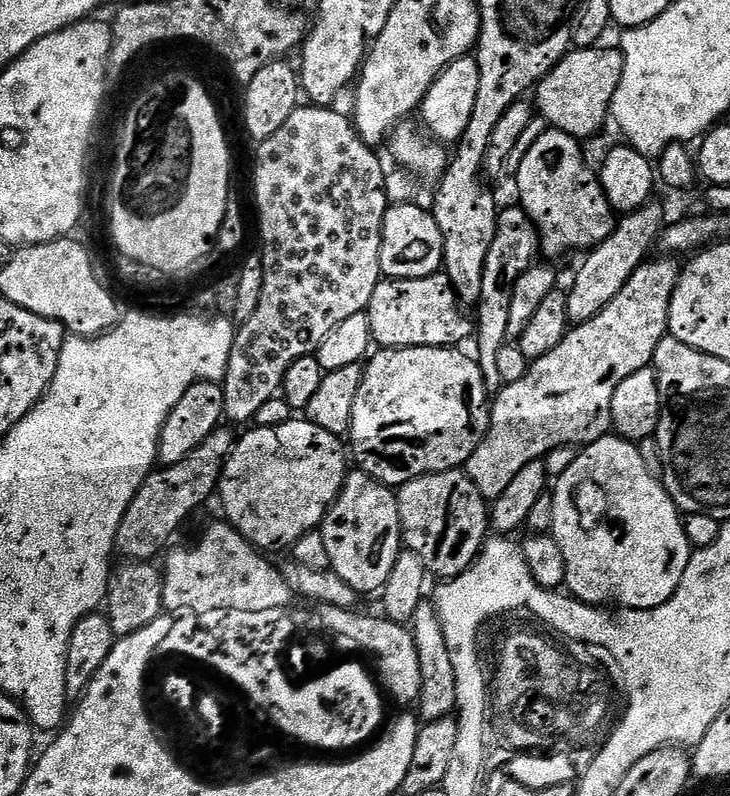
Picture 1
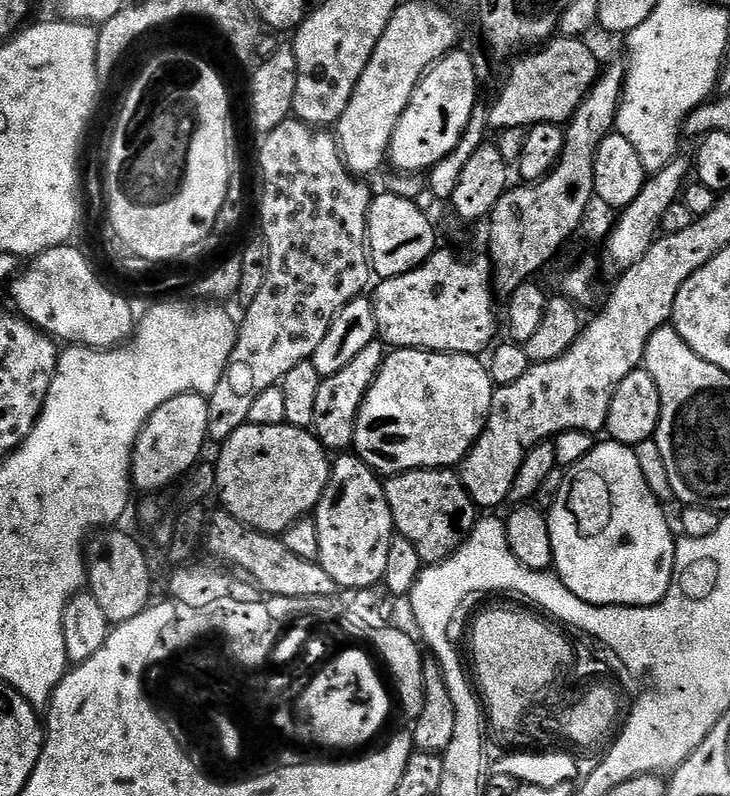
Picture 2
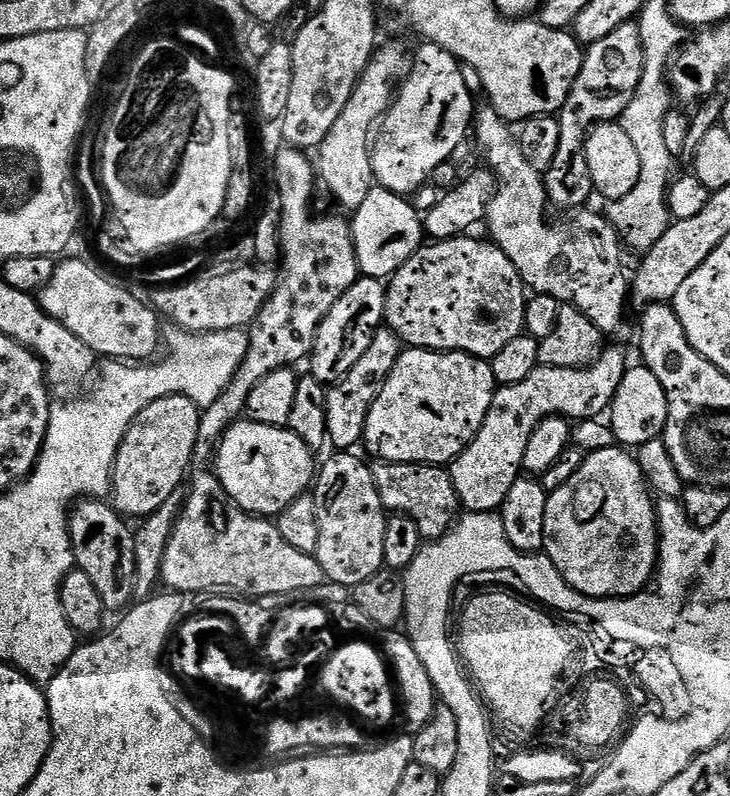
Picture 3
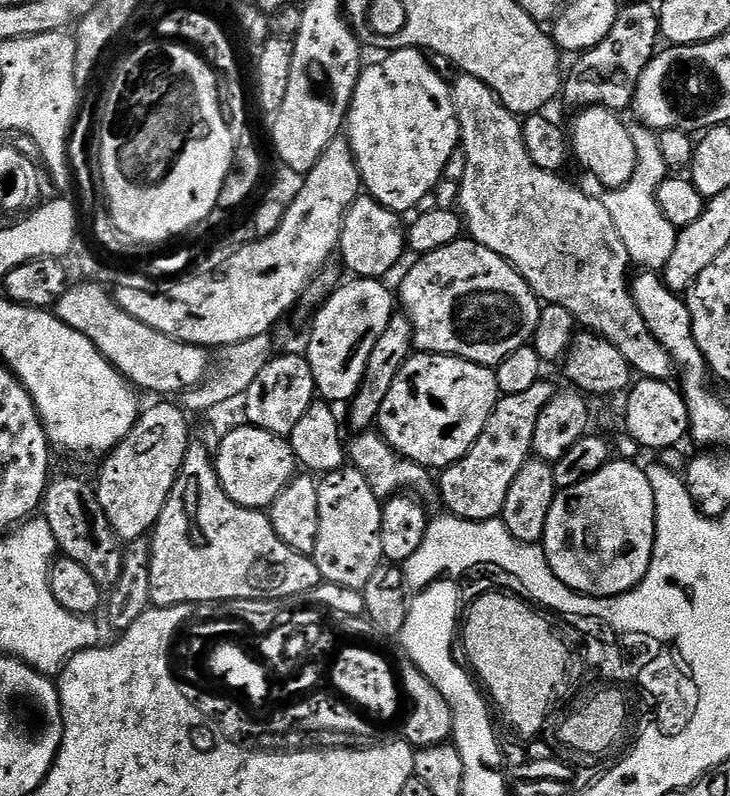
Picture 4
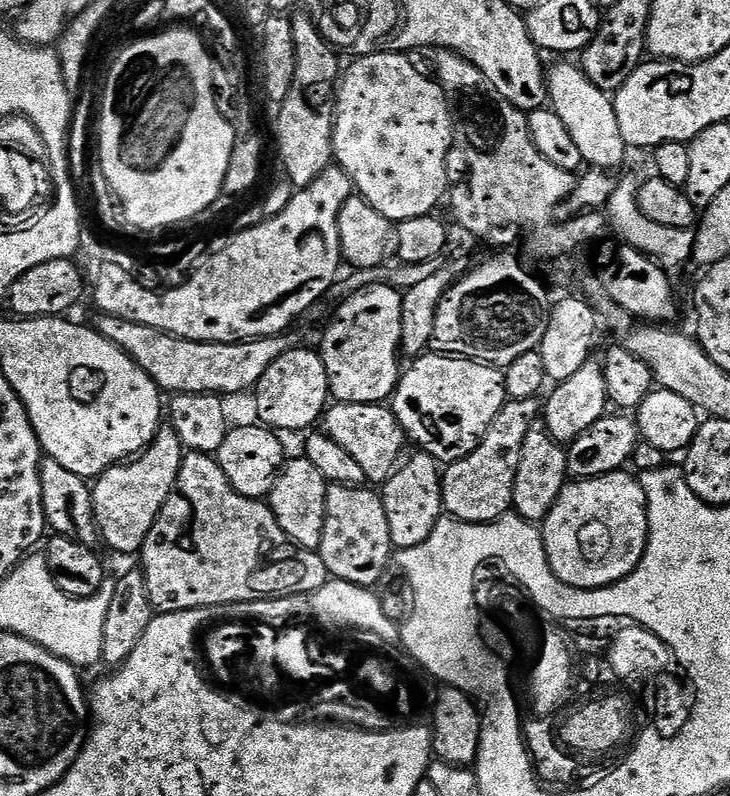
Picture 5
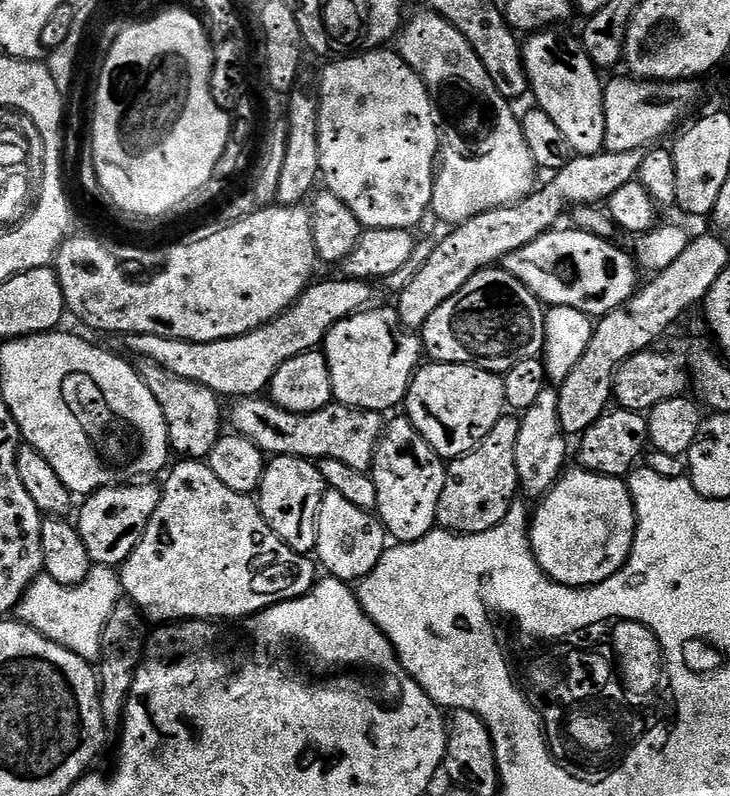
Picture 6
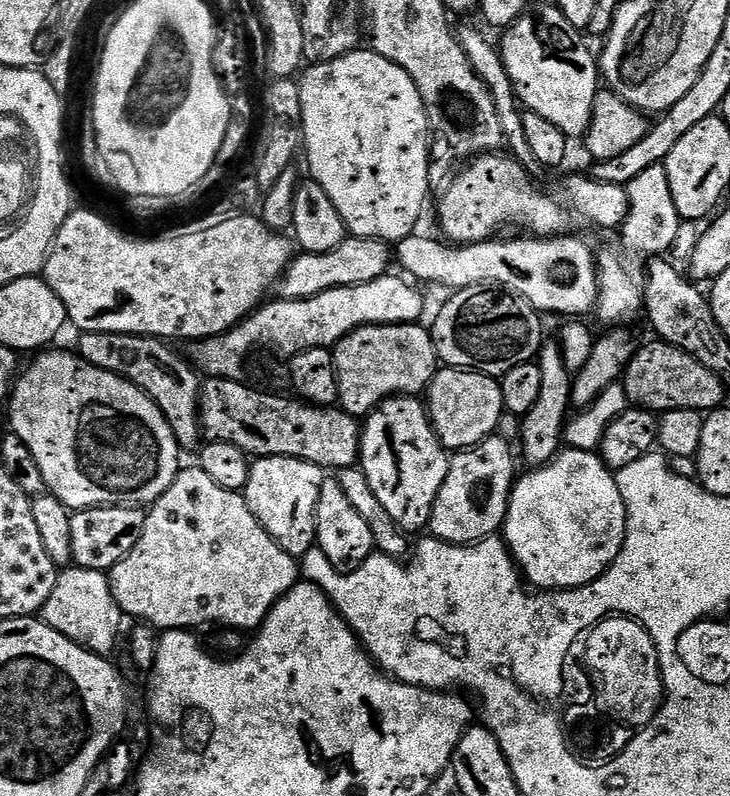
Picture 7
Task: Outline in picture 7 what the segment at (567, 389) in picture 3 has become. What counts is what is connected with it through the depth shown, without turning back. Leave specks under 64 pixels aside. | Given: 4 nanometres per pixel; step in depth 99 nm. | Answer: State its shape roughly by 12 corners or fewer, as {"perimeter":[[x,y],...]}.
{"perimeter":[[499,434],[457,451],[431,535],[476,544],[503,529],[517,479]]}

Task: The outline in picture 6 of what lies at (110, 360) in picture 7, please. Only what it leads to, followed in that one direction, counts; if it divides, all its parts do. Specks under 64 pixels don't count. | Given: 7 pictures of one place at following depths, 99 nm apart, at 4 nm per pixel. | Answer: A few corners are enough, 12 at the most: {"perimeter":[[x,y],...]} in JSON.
{"perimeter":[[153,360],[138,371],[158,398],[169,447],[207,459],[223,431],[216,392]]}

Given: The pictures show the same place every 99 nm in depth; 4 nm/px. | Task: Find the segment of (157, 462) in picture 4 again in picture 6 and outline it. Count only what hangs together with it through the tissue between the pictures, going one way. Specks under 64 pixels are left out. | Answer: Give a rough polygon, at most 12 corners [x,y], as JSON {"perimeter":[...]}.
{"perimeter":[[99,488],[74,523],[93,565],[134,554],[161,489]]}

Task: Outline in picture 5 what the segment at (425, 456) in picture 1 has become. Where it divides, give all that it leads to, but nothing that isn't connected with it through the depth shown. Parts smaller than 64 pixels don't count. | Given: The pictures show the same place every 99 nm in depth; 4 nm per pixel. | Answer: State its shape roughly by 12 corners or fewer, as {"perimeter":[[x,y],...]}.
{"perimeter":[[417,356],[390,407],[437,462],[480,444],[508,400],[499,367]]}

